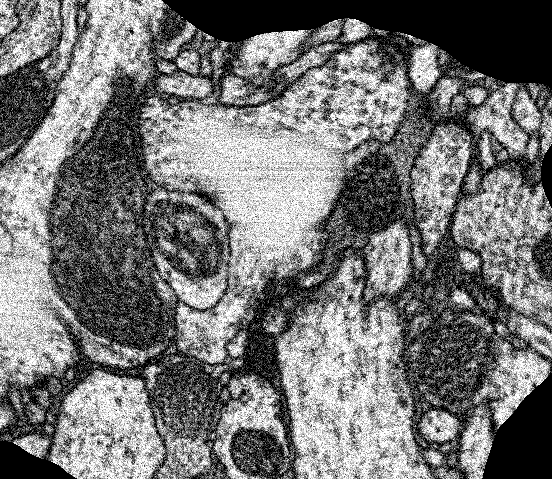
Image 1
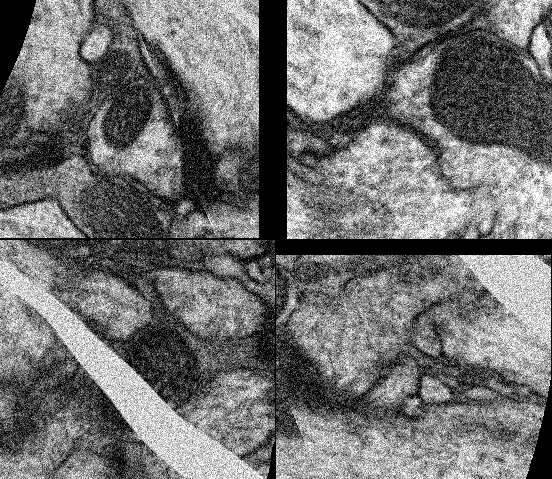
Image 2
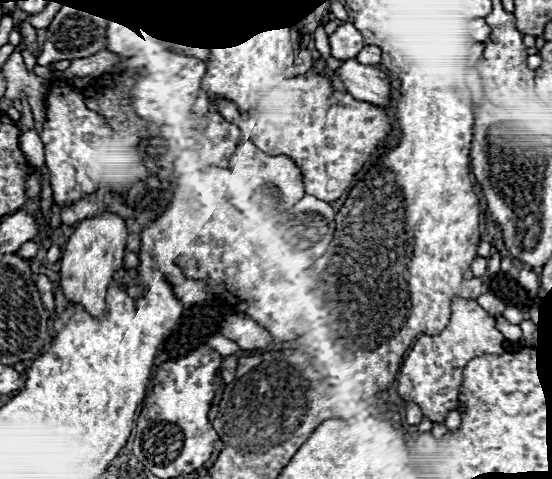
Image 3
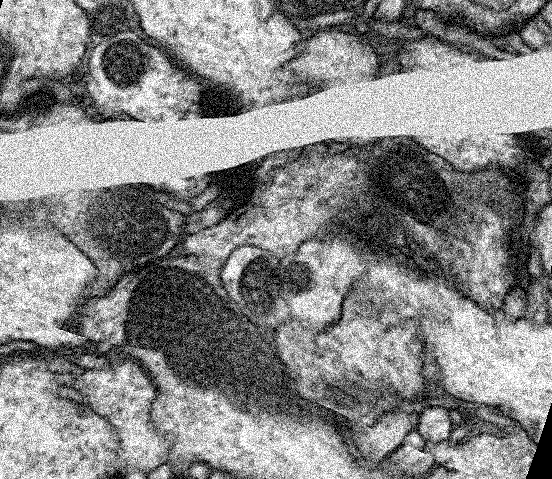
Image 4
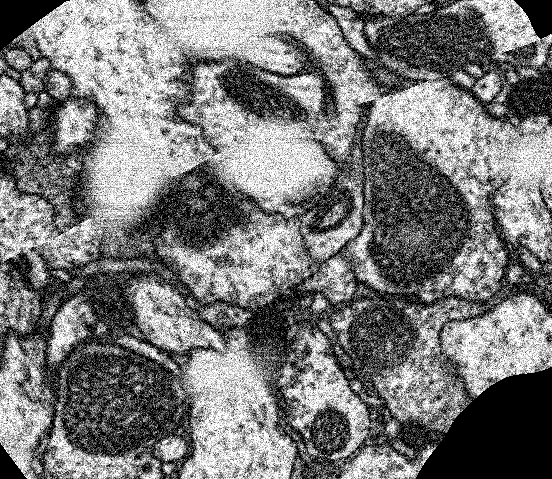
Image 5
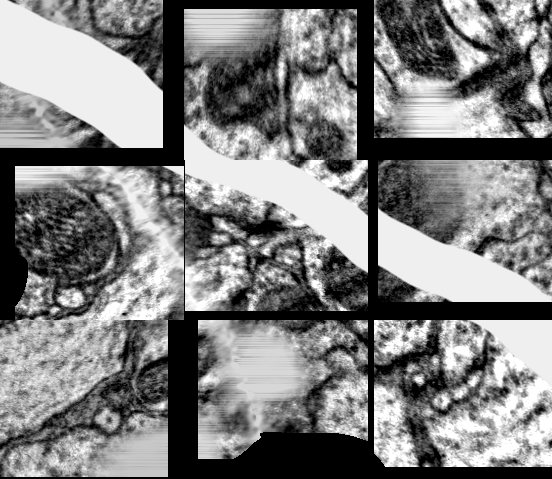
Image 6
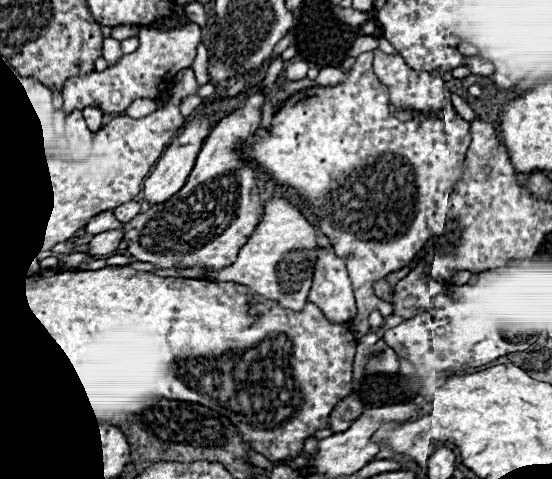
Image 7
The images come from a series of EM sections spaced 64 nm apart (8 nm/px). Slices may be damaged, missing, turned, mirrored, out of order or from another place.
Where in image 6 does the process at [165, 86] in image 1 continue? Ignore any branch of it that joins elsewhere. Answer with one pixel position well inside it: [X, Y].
[471, 20]

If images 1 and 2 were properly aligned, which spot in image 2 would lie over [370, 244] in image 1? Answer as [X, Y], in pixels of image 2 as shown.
[120, 336]

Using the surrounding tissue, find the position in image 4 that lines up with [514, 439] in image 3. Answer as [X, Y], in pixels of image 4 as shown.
[13, 436]

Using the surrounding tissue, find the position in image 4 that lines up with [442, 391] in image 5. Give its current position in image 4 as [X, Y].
[42, 219]

